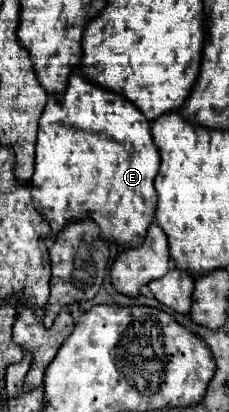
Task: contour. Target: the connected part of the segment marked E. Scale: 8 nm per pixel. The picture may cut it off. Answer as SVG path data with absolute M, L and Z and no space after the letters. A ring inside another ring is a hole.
M73 68L69 84L61 96L49 94L47 106L39 120L39 136L37 136L37 158L35 158L35 172L31 178L31 192L35 208L49 220L53 234L57 234L67 222L93 218L105 240L119 242L123 246L141 246L147 234L149 224L155 216L157 206L157 192L153 188L153 180L157 176L161 164L161 156L157 146L151 138L151 124L135 108L119 94L105 90L85 76L81 76L79 68ZM59 126L67 132L59 136Z

